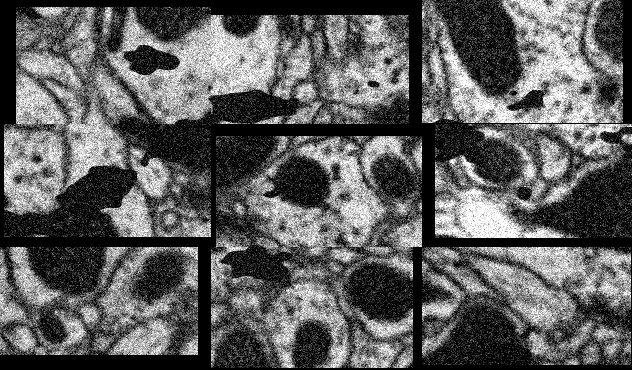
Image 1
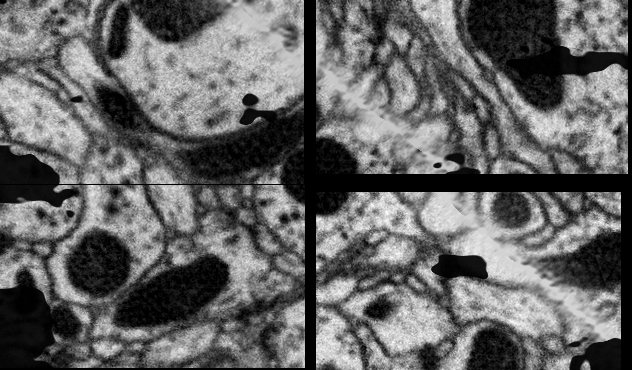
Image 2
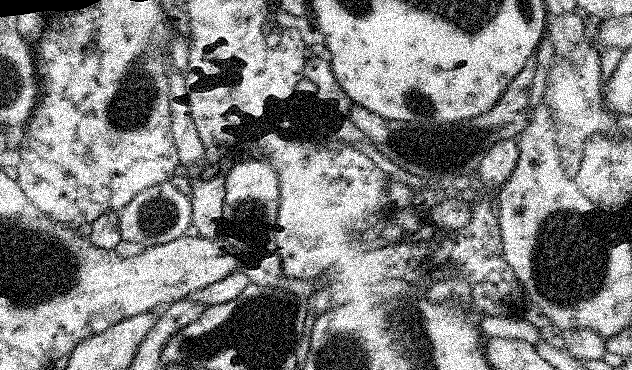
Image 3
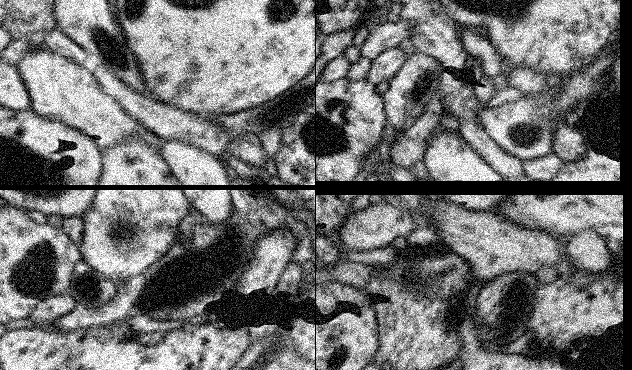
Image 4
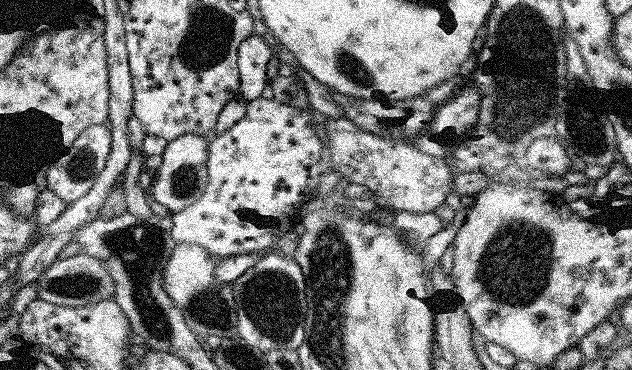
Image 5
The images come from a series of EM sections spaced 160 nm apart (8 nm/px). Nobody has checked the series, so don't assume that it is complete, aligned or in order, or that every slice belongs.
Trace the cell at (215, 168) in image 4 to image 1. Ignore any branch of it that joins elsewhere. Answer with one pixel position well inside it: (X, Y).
(152, 176)

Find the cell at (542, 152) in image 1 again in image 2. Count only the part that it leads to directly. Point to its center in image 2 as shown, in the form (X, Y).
(573, 199)

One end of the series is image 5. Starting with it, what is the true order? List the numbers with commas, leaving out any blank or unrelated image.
5, 3, 1, 2, 4

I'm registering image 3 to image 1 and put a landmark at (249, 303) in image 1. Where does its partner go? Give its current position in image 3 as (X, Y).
(398, 310)

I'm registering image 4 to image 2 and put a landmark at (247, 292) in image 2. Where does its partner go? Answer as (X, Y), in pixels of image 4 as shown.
(280, 261)

